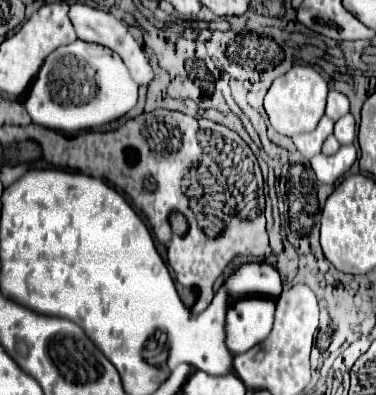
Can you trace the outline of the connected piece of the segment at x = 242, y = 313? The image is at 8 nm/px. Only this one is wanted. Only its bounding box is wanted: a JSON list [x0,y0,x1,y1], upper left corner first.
[226,297,274,355]

